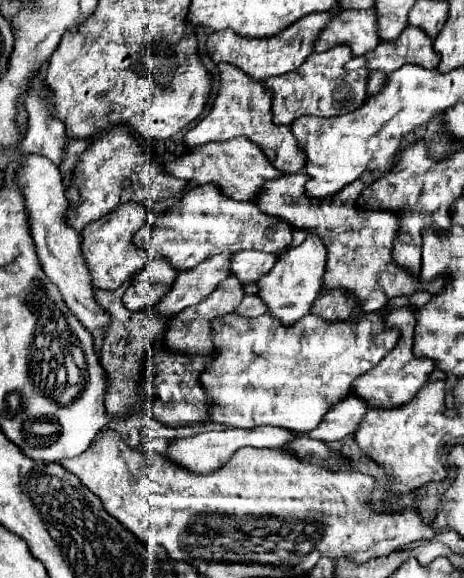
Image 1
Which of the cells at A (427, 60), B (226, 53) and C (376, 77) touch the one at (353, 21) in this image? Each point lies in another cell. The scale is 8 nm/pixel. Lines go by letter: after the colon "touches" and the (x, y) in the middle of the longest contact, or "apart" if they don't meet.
A: touches (374, 48)
B: touches (323, 28)
C: apart

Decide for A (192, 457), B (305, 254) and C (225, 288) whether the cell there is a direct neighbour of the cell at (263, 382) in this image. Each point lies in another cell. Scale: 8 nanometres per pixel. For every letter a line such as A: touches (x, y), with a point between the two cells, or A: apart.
A: touches (265, 425)
B: touches (297, 321)
C: touches (223, 314)

